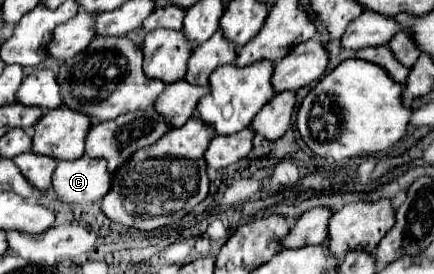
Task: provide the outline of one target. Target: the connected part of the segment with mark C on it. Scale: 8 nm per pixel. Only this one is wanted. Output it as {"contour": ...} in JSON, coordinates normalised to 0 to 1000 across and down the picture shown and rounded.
{"contour":[[[196,566],[173,588],[145,588],[131,602],[122,631],[122,690],[131,719],[150,741],[214,741],[247,712],[256,682],[256,631],[247,624],[247,595],[237,580],[200,580]]]}

